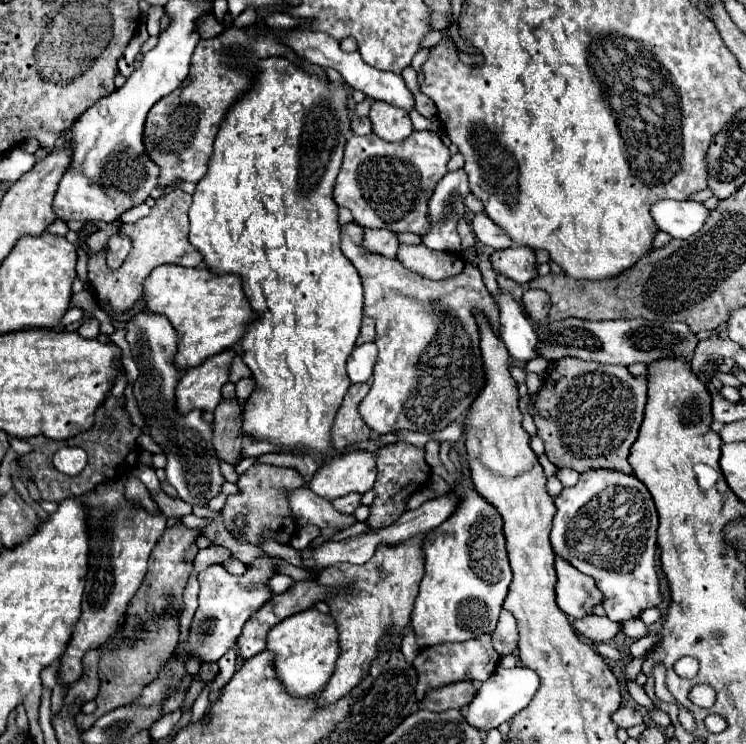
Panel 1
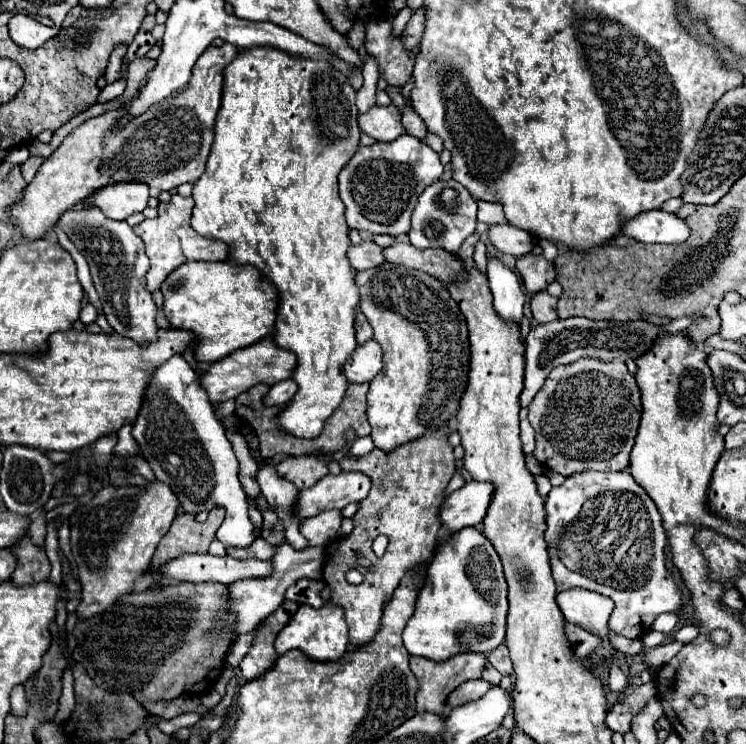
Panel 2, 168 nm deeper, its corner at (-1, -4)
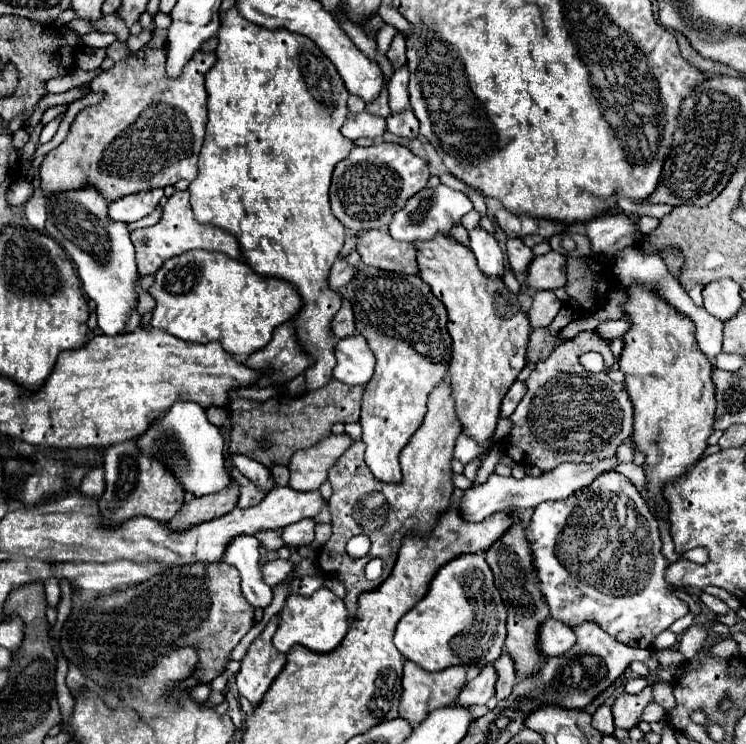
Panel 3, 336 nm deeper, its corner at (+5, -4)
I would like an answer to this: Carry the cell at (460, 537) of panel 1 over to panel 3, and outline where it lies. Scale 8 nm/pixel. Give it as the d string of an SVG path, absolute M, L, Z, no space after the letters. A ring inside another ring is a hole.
M459 554L441 566L427 594L399 620L397 650L417 666L439 672L455 664L487 666L501 656L507 612L483 554Z

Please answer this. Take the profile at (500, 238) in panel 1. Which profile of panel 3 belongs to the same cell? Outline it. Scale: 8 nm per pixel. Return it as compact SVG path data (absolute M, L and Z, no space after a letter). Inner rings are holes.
M515 236L513 238L507 238L505 248L507 248L507 260L509 260L511 268L515 272L525 272L527 266L529 266L529 262L533 260L531 248L527 248L523 244L523 240L521 238L515 238Z

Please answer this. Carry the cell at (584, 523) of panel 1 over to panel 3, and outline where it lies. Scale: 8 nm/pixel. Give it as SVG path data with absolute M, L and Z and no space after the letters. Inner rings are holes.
M619 472L601 474L593 484L577 490L565 500L541 502L529 522L527 538L535 558L541 594L551 608L551 618L575 626L575 622L595 620L609 636L629 646L645 646L655 634L667 630L677 618L689 612L689 606L667 586L667 560L661 554L661 538L657 518L649 510L645 498Z

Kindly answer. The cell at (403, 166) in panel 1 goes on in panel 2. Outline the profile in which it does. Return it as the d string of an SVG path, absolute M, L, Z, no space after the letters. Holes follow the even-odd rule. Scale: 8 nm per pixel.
M403 134L393 142L359 146L357 154L339 172L339 196L345 204L349 228L389 236L407 234L411 226L411 210L415 208L419 194L437 182L441 174L443 164L439 154L415 136Z

